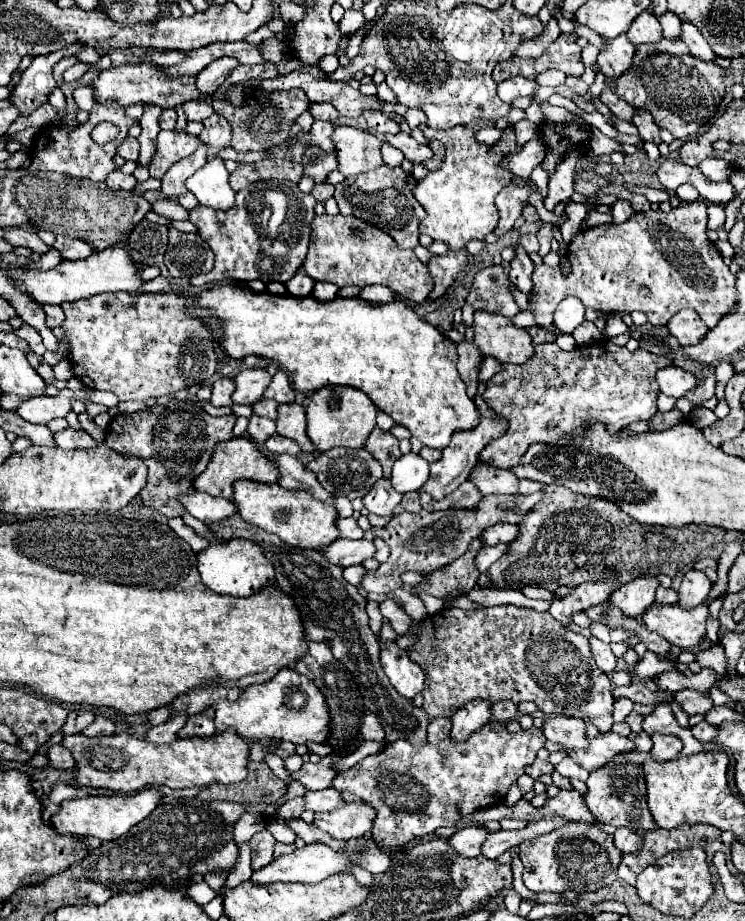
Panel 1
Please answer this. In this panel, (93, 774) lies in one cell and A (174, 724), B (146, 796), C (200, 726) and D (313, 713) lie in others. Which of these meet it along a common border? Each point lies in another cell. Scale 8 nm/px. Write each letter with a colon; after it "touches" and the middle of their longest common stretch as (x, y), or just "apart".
A: touches (160, 742)
B: touches (138, 790)
C: touches (197, 735)
D: touches (236, 733)

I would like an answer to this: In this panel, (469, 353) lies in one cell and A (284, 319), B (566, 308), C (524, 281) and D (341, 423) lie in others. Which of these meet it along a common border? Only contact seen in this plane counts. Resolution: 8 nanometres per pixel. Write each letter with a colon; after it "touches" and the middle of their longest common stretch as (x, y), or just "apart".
A: touches (460, 376)
B: apart
C: apart
D: apart

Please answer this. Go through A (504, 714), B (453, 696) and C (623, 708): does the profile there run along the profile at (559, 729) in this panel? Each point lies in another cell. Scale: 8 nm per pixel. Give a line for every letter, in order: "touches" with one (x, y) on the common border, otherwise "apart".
A: apart
B: touches (567, 715)
C: apart

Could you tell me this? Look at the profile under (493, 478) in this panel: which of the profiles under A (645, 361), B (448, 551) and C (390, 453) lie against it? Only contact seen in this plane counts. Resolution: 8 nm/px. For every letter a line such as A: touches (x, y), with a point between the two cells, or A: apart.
A: touches (493, 466)
B: touches (500, 494)
C: apart

